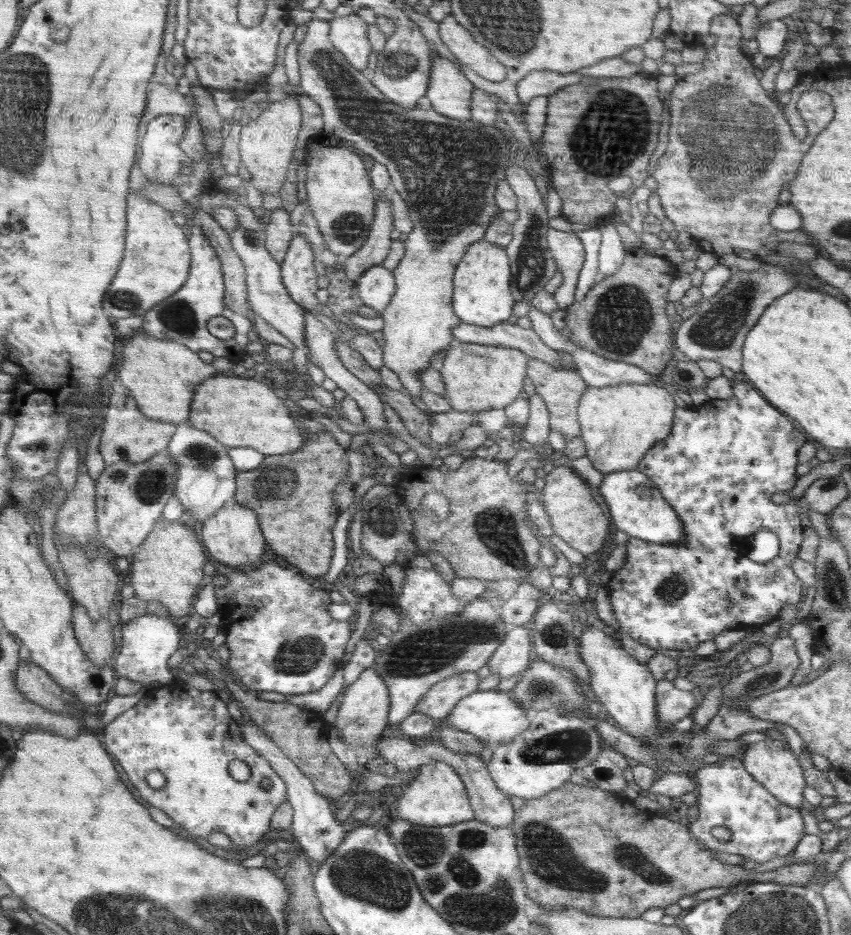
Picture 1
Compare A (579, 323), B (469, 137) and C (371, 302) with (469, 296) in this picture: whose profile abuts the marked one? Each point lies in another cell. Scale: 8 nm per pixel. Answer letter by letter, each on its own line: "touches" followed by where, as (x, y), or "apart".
A: apart
B: touches (453, 280)
C: apart

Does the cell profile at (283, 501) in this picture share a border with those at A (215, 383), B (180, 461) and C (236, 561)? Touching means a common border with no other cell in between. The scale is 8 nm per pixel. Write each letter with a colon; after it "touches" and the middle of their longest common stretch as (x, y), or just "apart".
A: touches (285, 453)
B: touches (237, 481)
C: touches (242, 505)

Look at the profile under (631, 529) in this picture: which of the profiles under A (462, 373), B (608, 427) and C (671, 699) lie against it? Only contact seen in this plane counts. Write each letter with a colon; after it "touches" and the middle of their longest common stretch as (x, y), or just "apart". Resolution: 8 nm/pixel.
A: apart
B: touches (619, 471)
C: apart

